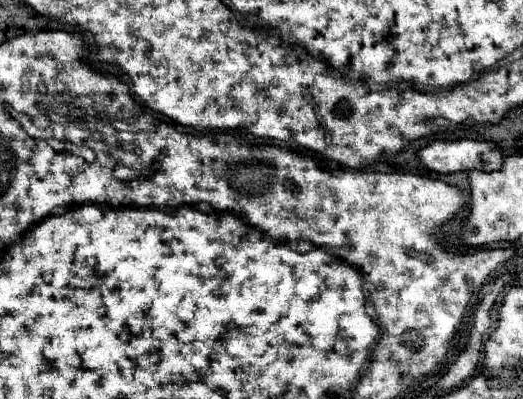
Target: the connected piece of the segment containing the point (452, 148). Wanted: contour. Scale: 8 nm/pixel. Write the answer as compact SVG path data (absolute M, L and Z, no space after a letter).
M454 140L432 142L418 152L422 164L440 174L452 174L460 170L494 172L504 164L504 154L494 142L478 140Z

